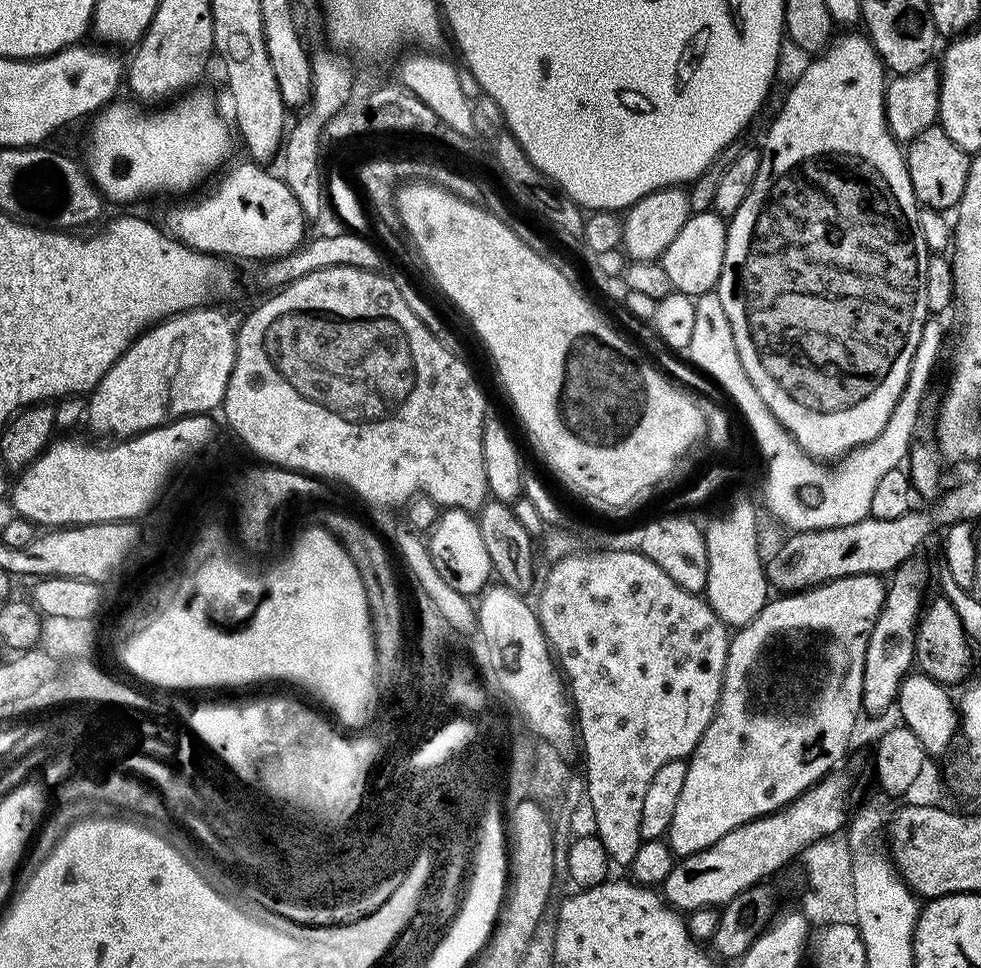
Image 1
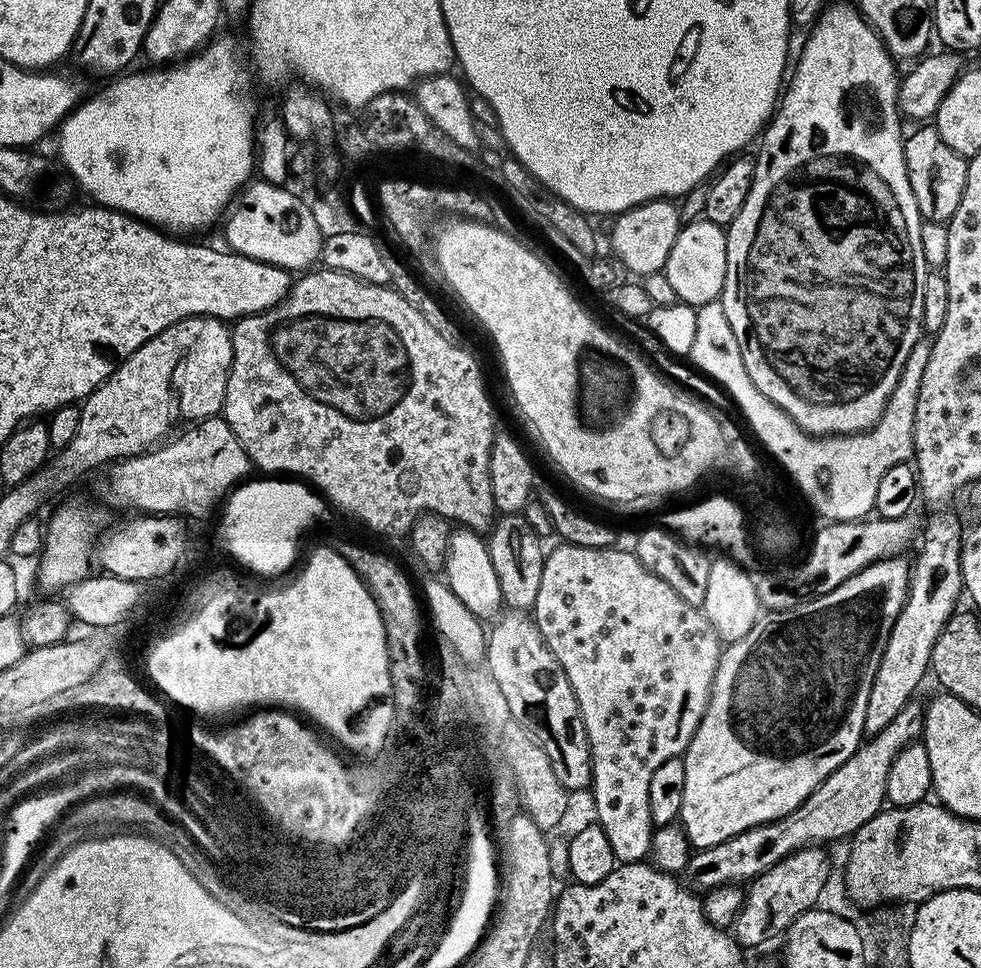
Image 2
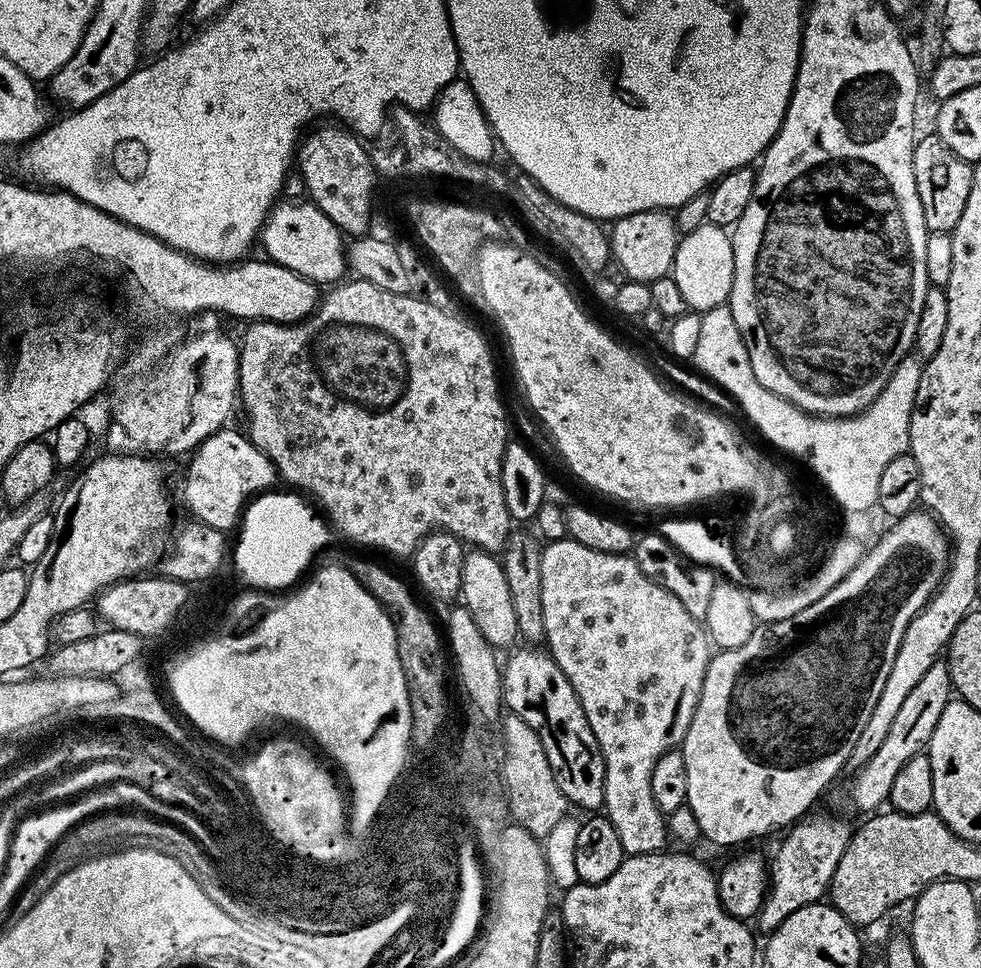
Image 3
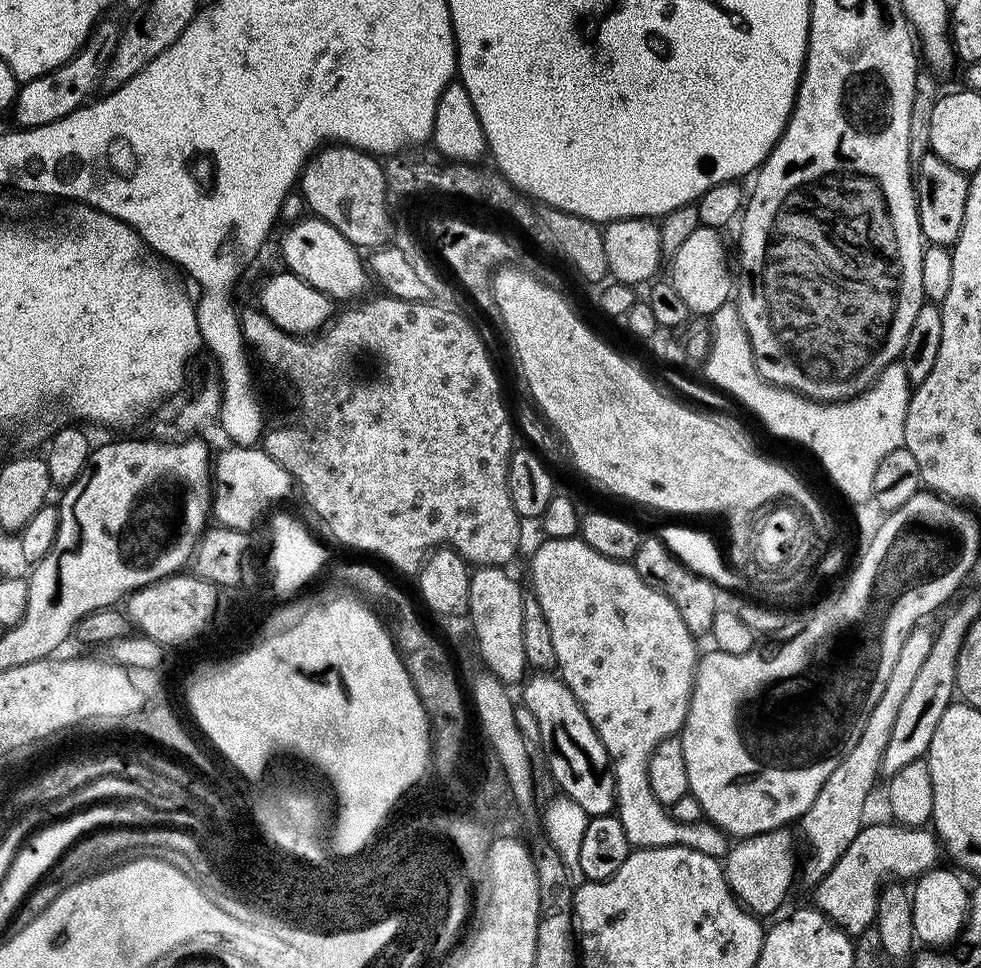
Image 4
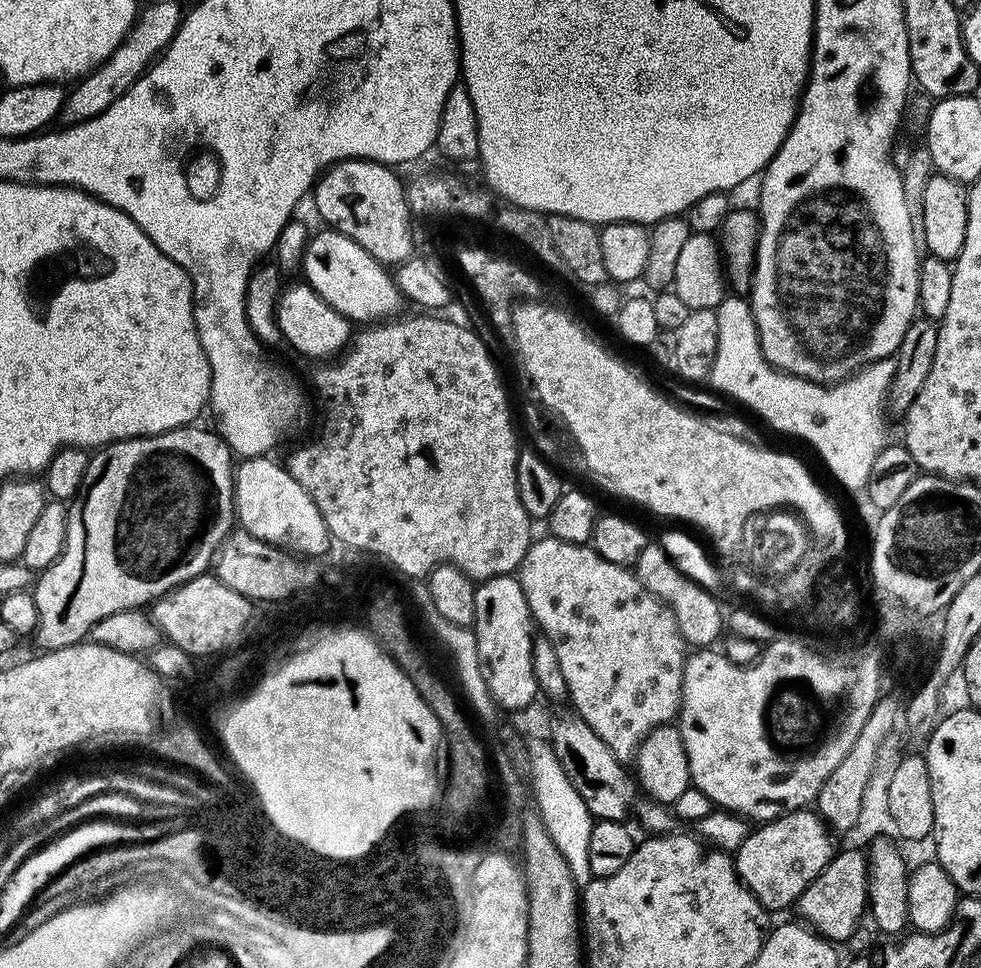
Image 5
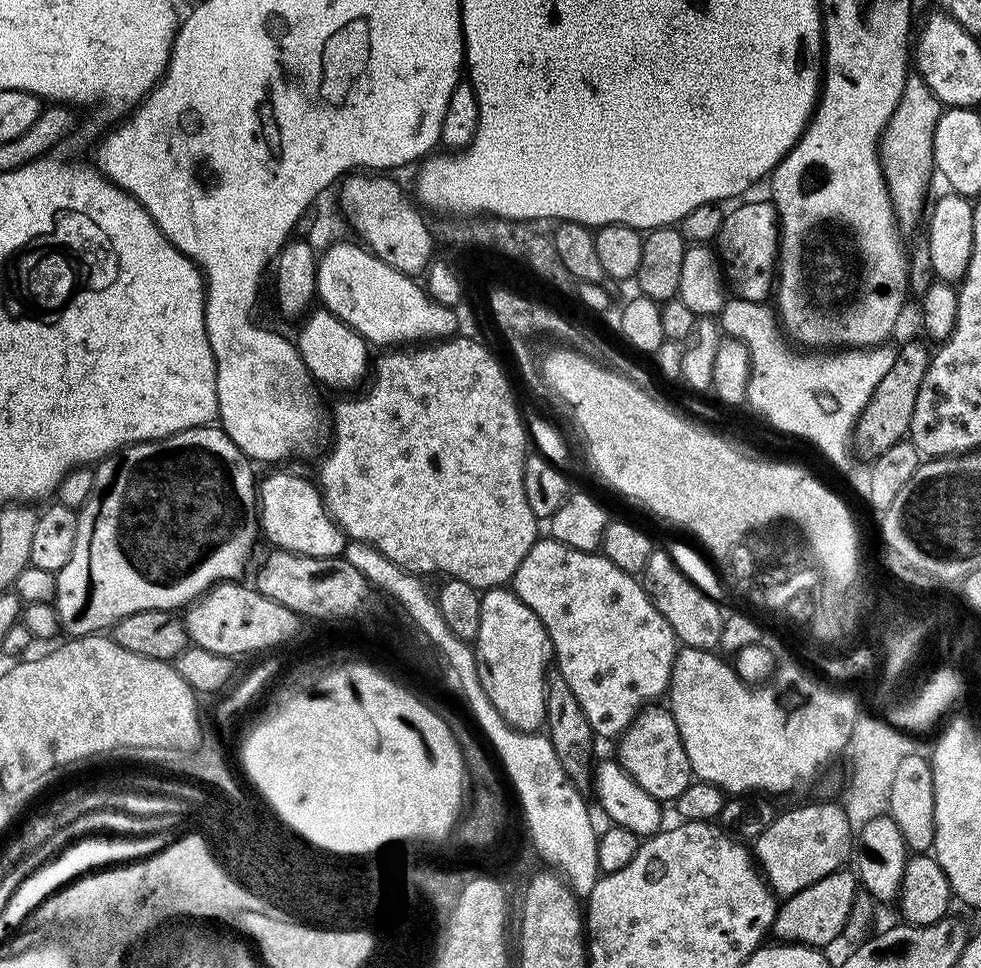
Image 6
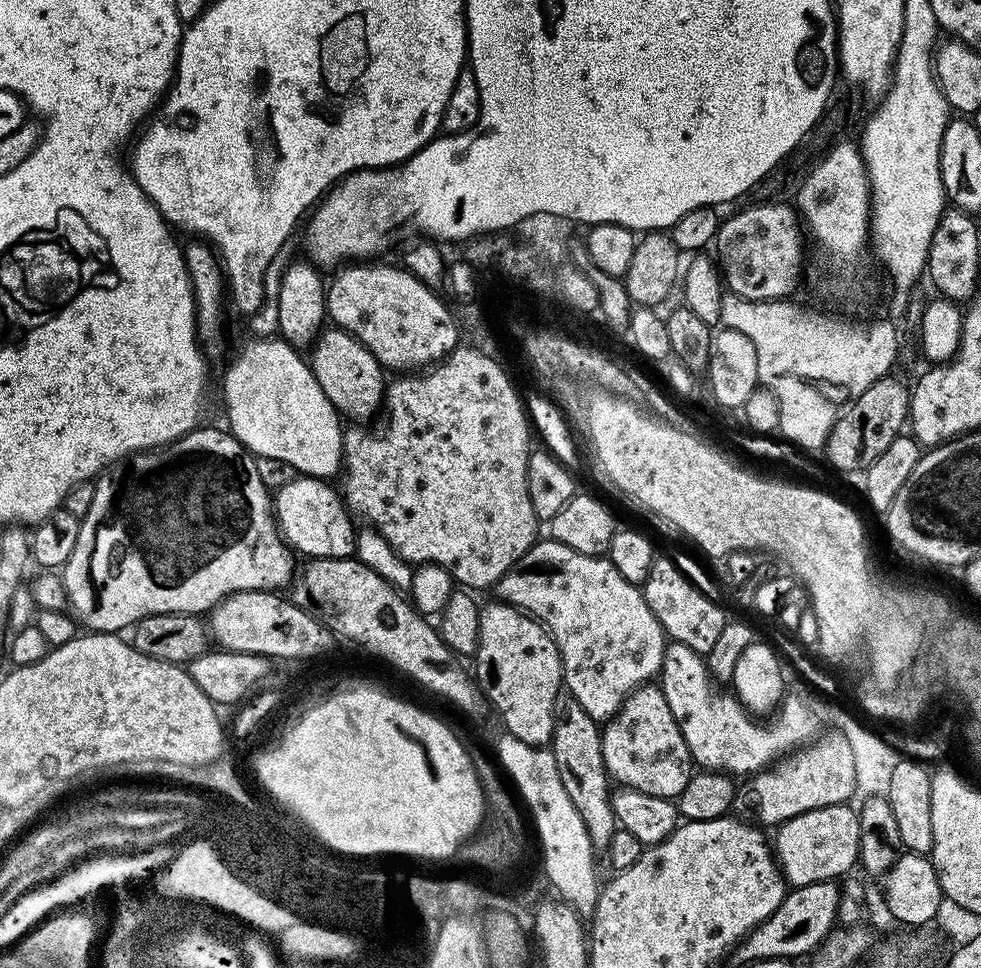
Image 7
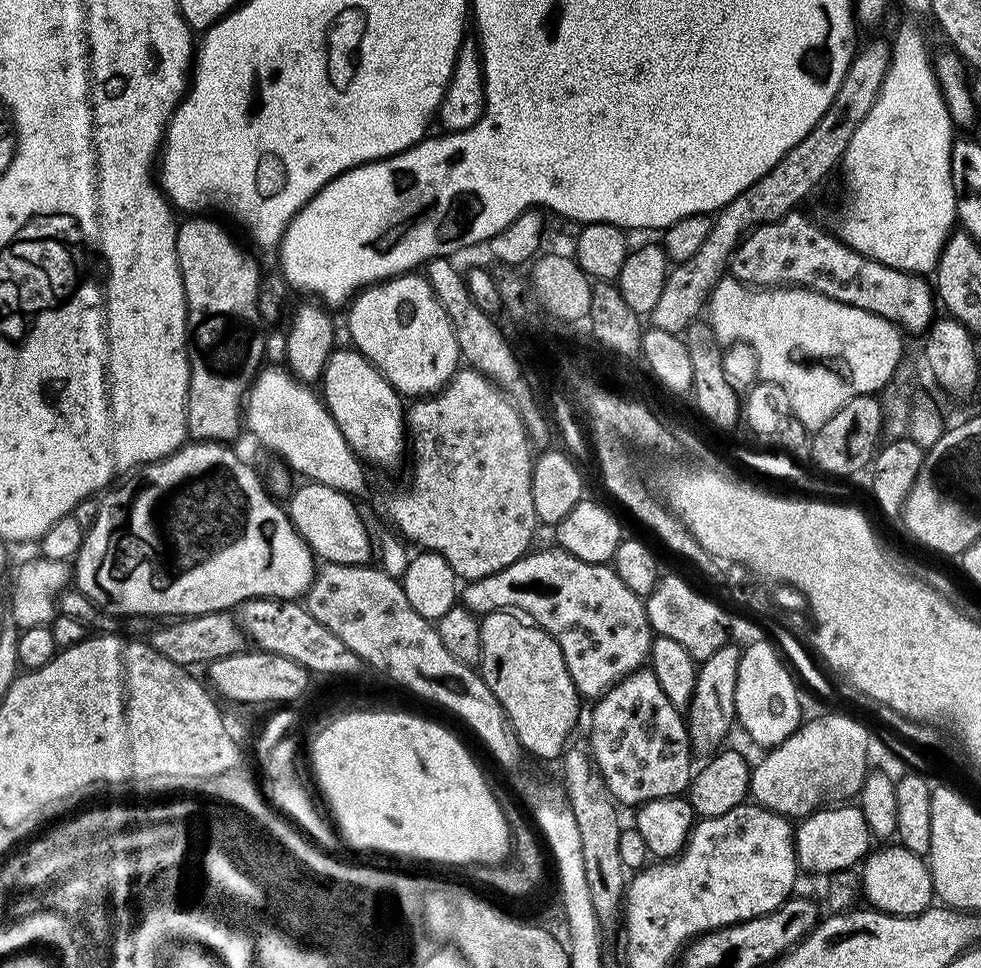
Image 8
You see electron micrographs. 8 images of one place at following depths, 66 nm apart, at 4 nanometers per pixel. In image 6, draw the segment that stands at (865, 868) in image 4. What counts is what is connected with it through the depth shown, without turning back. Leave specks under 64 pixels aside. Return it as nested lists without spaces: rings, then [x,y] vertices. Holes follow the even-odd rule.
[[[841,870],[826,874],[826,878],[818,878],[814,886],[798,890],[798,894],[787,897],[777,907],[771,935],[786,944],[805,944],[821,950],[827,949],[827,944],[835,945],[838,934],[842,934],[842,926],[846,926],[846,918],[850,918],[850,906],[854,906],[857,887],[856,874],[852,870]]]

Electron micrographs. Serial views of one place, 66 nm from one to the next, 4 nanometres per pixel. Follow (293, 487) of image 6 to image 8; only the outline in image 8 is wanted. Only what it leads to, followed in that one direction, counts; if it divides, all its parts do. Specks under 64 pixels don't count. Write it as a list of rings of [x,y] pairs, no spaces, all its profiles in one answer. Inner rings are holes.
[[[304,482],[301,485],[287,497],[286,511],[313,553],[324,562],[367,565],[373,559],[374,545],[368,537],[361,509],[356,509],[357,501],[325,484]]]

